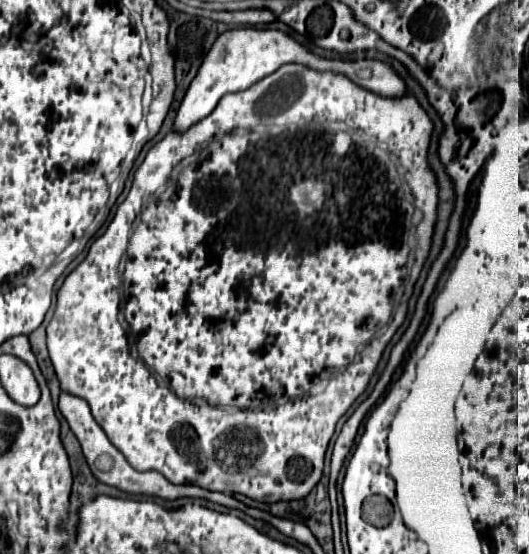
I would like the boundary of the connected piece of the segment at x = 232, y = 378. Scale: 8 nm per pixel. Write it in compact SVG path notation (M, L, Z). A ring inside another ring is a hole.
M284 65L284 67L280 67L276 73L264 77L264 81L258 81L256 85L252 85L252 89L246 89L244 93L232 93L232 97L224 97L224 101L220 101L220 105L216 107L216 113L212 113L212 117L208 117L208 121L200 121L200 125L194 125L188 133L170 133L170 135L166 135L160 143L156 143L156 145L148 151L146 159L144 159L142 165L136 169L136 173L134 173L134 181L132 181L132 189L130 189L128 197L124 199L122 207L118 207L116 217L114 217L112 223L108 225L106 233L104 233L102 237L98 237L98 239L92 243L92 247L90 247L86 259L84 259L84 261L82 261L82 263L80 263L80 265L66 277L66 279L64 279L64 283L62 283L62 287L60 287L60 291L58 291L58 305L56 305L54 317L52 317L50 325L48 325L48 351L50 351L52 365L54 365L54 369L56 369L56 375L58 375L58 379L60 379L62 391L68 391L68 393L78 395L78 397L82 397L82 399L88 401L88 405L90 405L90 409L92 409L92 413L94 413L96 423L104 429L104 433L108 435L108 439L112 441L112 445L114 445L118 451L122 451L122 455L124 455L124 457L130 461L130 465L136 467L138 471L150 471L150 469L152 469L152 471L160 471L160 473L162 473L168 481L172 481L172 483L196 483L196 485L200 485L200 487L204 487L204 489L210 489L210 491L242 493L242 495L246 495L246 497L252 497L252 499L258 499L258 501L266 501L266 503L282 501L282 499L284 499L284 501L290 501L290 499L302 499L302 497L306 497L306 495L312 491L312 487L314 487L314 485L320 481L320 477L322 477L324 453L326 453L328 441L330 441L330 437L332 437L332 433L334 433L334 427L336 427L338 419L348 411L348 407L356 401L356 397L358 397L360 393L364 393L364 389L366 389L366 385L368 385L368 381L370 381L370 377L372 377L372 373L374 373L374 369L376 369L376 365L378 365L378 361L380 361L380 355L382 355L384 347L388 345L388 341L392 339L394 333L396 333L398 328L403 324L407 315L408 301L413 293L415 283L419 278L422 267L429 255L434 232L434 221L436 221L436 205L438 205L436 177L434 177L434 173L430 171L428 161L426 161L428 143L430 143L430 133L432 133L432 121L430 121L430 117L426 115L426 111L418 105L418 101L416 101L412 95L406 95L406 97L400 97L400 99L392 101L392 99L386 99L386 97L376 97L374 93L370 93L370 91L366 91L366 89L354 85L354 83L352 83L348 77L344 77L344 75L338 75L338 73L316 73L316 71L312 71L312 69L304 69L304 65ZM240 127L242 127L242 129L248 129L248 133L246 133L246 135L236 135L236 129L240 129ZM373 141L386 143L386 145L390 147L390 151L400 159L400 165L406 169L406 183L410 185L410 189L406 187L404 179L398 175L398 169L396 169L396 157L392 157L392 153L388 153L388 151L384 151L384 149L378 149L376 145L373 145ZM200 145L204 145L204 151L206 151L206 149L208 149L208 151L216 149L216 153L220 153L220 157L224 157L224 159L218 159L218 161L216 161L216 159L214 159L214 161L204 161L204 165L200 165L198 171L196 171L194 167L192 167L192 169L184 169L184 173L180 173L180 177L178 177L178 185L174 185L174 187L170 185L170 187L168 187L168 181L170 181L170 175L172 175L174 167L176 167L184 157L192 155ZM226 165L228 165L228 167L230 167L230 165L236 165L236 177L240 177L240 189L244 189L244 193L248 193L248 213L246 213L246 215L238 215L238 183L234 181L234 173L232 173L232 179L222 179L222 177L230 177L230 169L224 169ZM298 165L304 169L304 177L292 177L292 171L294 171ZM410 191L412 191L412 195L414 195L414 205L416 205L416 207L422 211L422 215L424 215L424 219L422 219L421 223L416 227L418 245L414 250L415 261L411 268L412 272L410 272L409 277L404 283L404 293L392 322L388 325L388 329L386 329L382 335L374 337L376 329L378 329L380 325L386 325L386 323L390 321L390 317L392 317L392 309L394 309L394 305L392 305L392 293L394 293L396 287L402 285L402 281L404 281L404 277L406 277L405 266L408 261L410 249L408 245L405 244L405 252L404 255L402 255L401 248L404 245L402 237L400 237L398 233L395 233L392 226L398 225L398 229L400 229L400 227L406 227L406 225L408 225L408 221L410 221L410 217L412 217L412 203L408 203L408 199L404 199L404 197L410 197L410 195L408 195ZM140 213L142 213L142 221L140 221L140 225L136 227L136 233L132 233L132 241L130 241L130 231L132 231L134 219L136 219ZM386 221L398 221L398 223L388 223L388 231L391 229L391 237L390 235L387 237L385 235L387 230ZM126 249L128 249L128 259L126 259L126 261L128 261L128 267L126 267L126 271L124 271L124 295L122 295L122 305L124 305L125 320L127 323L130 323L130 337L132 337L132 343L138 347L138 353L140 353L140 359L142 359L142 361L136 359L136 357L132 357L132 353L130 353L130 349L132 349L132 347L130 347L130 341L128 341L126 331L124 331L124 327L122 327L122 323L120 323L119 313L121 307L121 295L119 289L122 287L123 279L122 273L118 271L118 265L120 265L120 257L126 253ZM324 369L330 371L330 373L334 373L334 377L328 381L328 385L326 385L326 389L324 389L322 393L308 395L308 389L312 387L312 379L314 379L320 371L324 371ZM154 373L156 373L156 375L166 375L174 391L168 389L168 387L158 385Z

